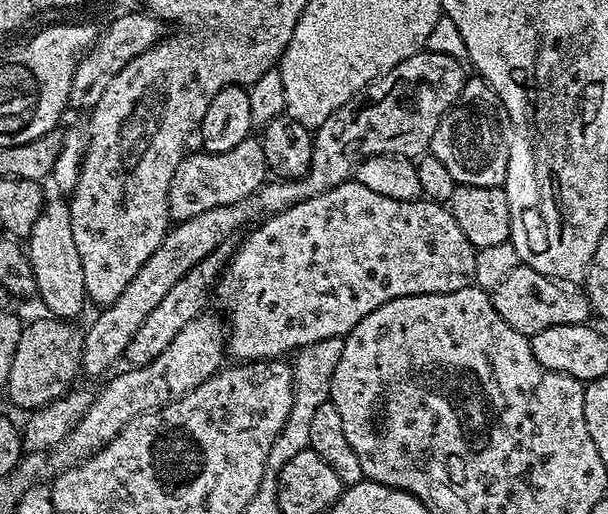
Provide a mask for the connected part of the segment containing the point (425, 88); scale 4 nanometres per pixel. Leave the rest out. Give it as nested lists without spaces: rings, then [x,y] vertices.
[[[423,49],[421,54],[408,56],[408,60],[396,64],[396,68],[383,74],[377,82],[371,82],[351,102],[338,107],[328,120],[324,120],[324,124],[313,131],[312,164],[303,178],[267,181],[259,190],[236,200],[236,204],[211,208],[208,212],[200,212],[200,216],[192,216],[192,220],[174,222],[166,231],[164,240],[160,240],[160,248],[156,248],[156,252],[144,260],[140,272],[132,276],[128,288],[116,296],[112,305],[101,307],[97,311],[98,319],[90,327],[85,327],[81,373],[90,378],[109,375],[115,369],[113,366],[123,361],[128,344],[132,336],[136,336],[140,324],[144,324],[152,308],[168,296],[176,280],[184,277],[214,250],[227,245],[228,238],[237,230],[245,231],[253,218],[279,214],[312,196],[336,188],[355,173],[356,164],[364,158],[393,154],[414,160],[427,153],[440,120],[466,87],[467,67],[462,65],[457,58],[427,49]]]

